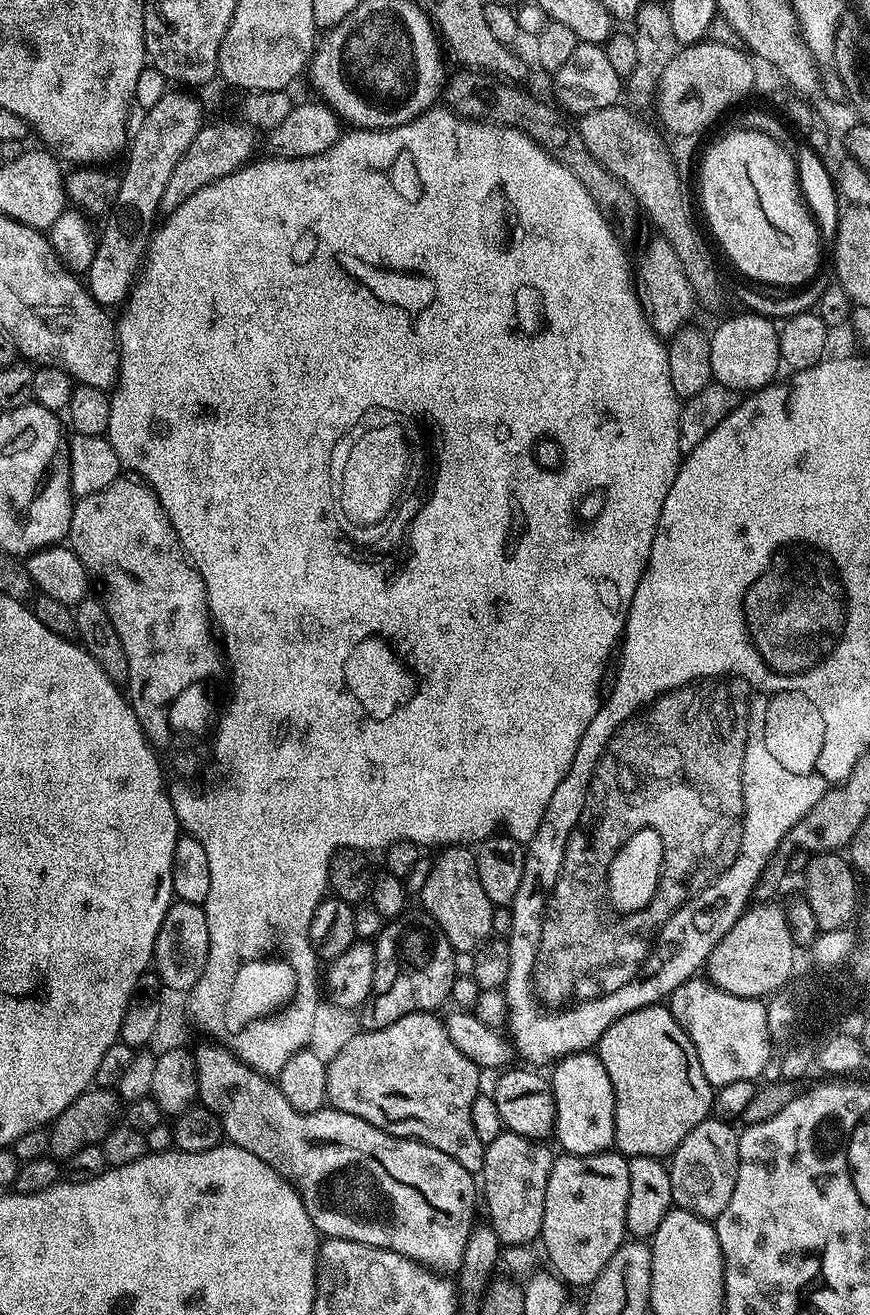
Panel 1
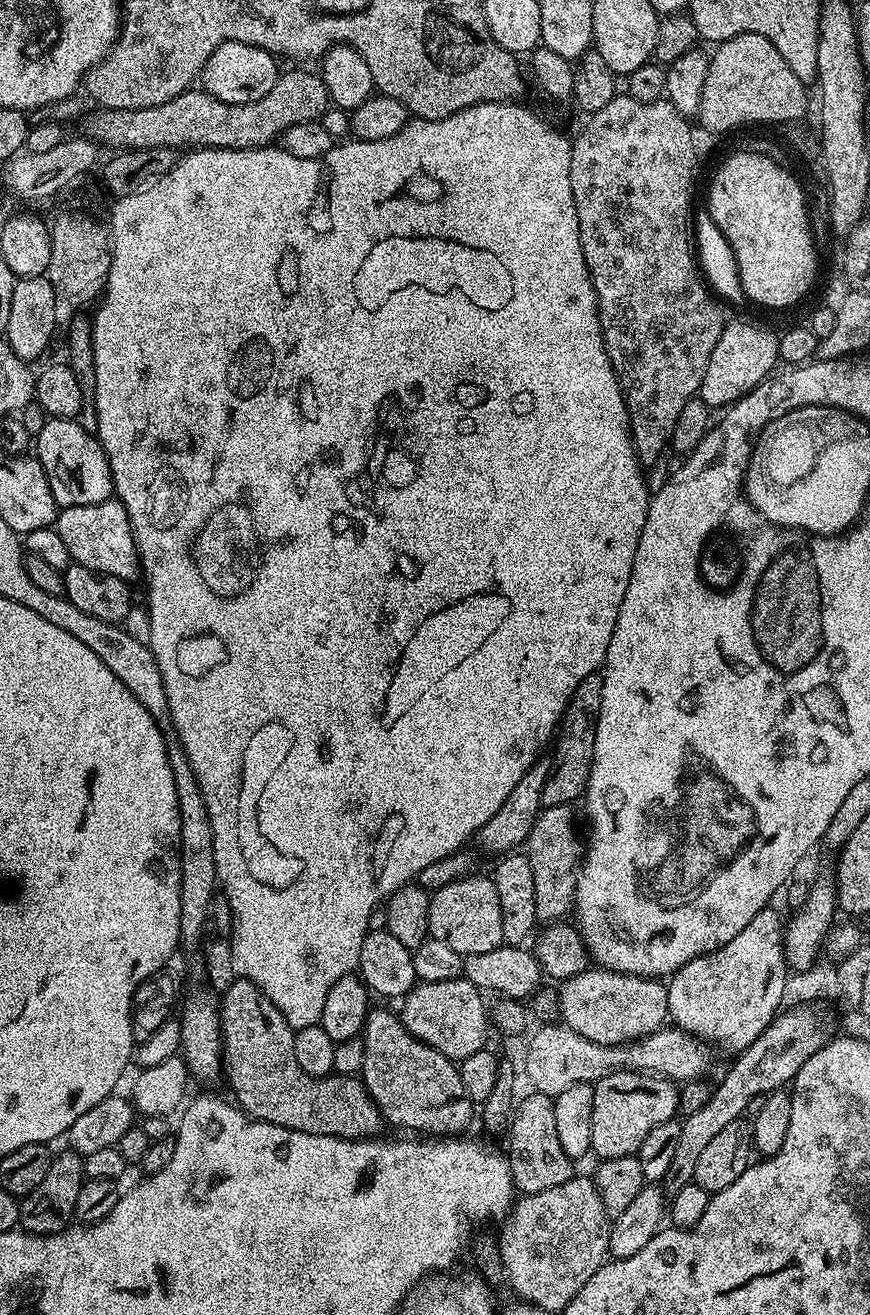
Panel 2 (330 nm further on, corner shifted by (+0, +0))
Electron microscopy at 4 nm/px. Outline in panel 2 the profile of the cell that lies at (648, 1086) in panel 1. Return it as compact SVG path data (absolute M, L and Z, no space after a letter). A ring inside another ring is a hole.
M627 1070L611 1072L594 1084L594 1115L590 1118L592 1152L600 1160L635 1156L654 1126L677 1119L679 1107L679 1087L667 1076Z

